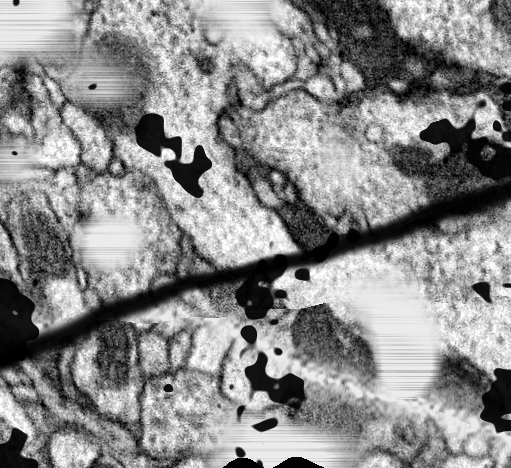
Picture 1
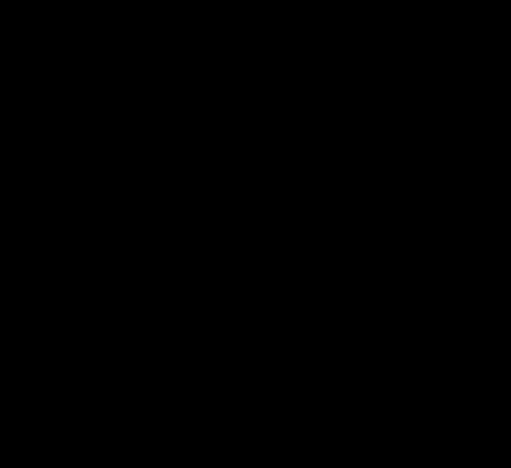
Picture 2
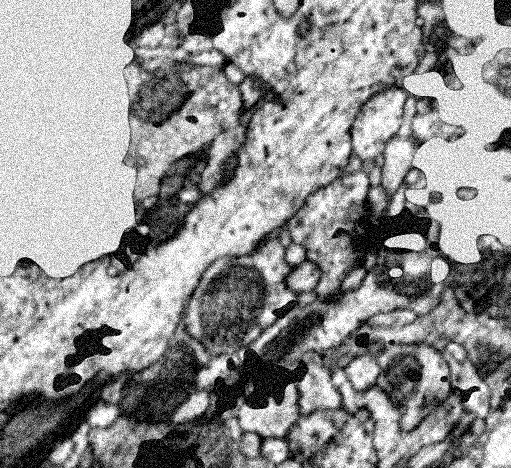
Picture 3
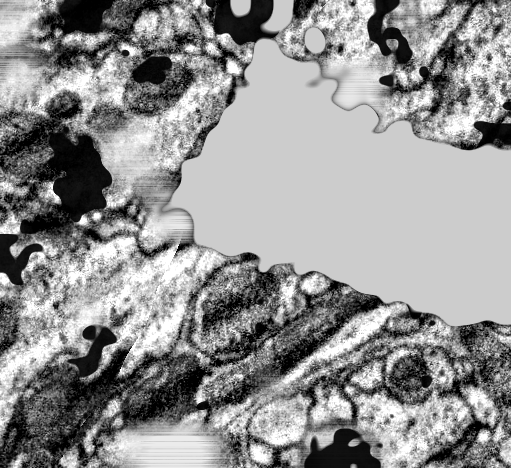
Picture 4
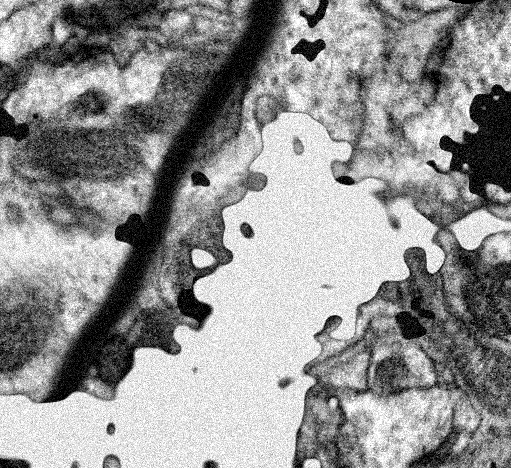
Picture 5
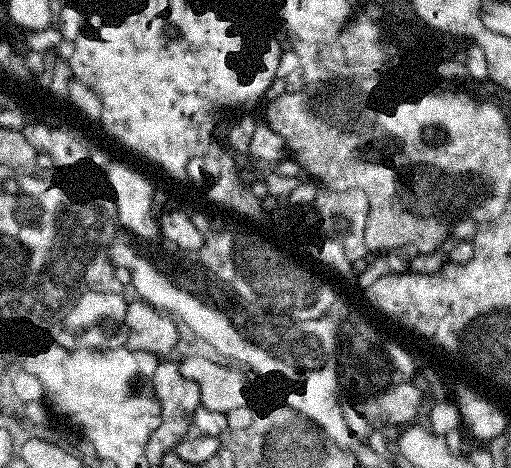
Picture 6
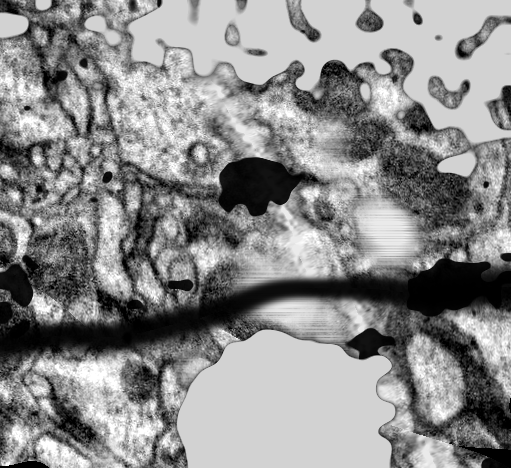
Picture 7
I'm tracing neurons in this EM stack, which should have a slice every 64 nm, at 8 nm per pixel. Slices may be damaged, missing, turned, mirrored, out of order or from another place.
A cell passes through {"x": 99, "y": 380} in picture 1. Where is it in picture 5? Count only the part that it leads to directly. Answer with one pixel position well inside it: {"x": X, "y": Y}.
{"x": 393, "y": 368}

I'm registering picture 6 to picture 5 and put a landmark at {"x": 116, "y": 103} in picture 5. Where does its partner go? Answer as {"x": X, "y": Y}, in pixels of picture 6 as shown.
{"x": 418, "y": 137}

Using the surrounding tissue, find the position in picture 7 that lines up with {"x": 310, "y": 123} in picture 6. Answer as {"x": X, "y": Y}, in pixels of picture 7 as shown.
{"x": 299, "y": 114}

